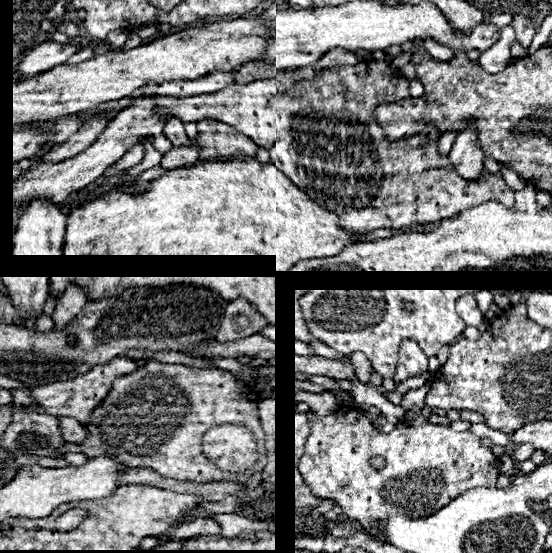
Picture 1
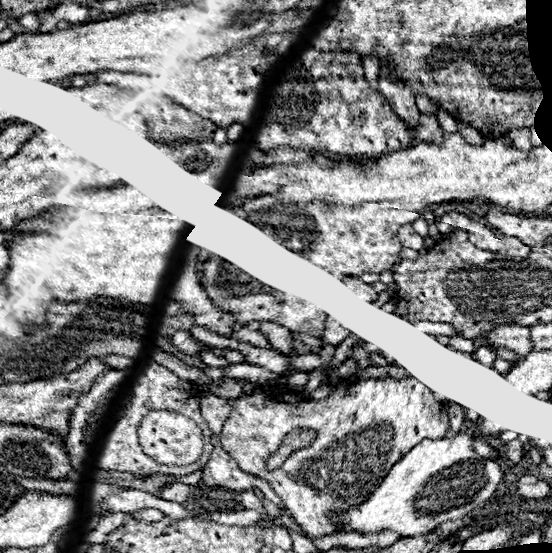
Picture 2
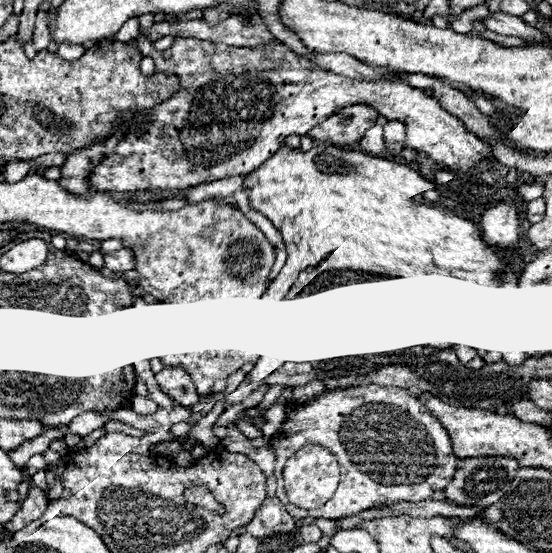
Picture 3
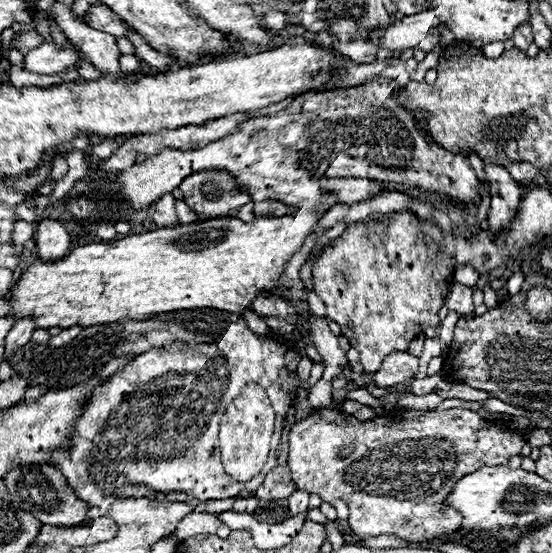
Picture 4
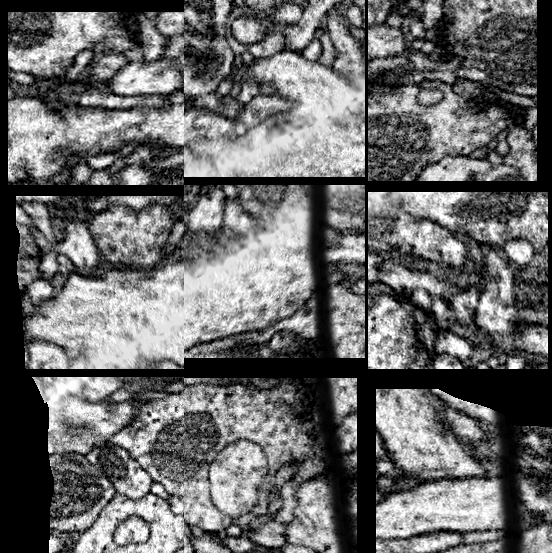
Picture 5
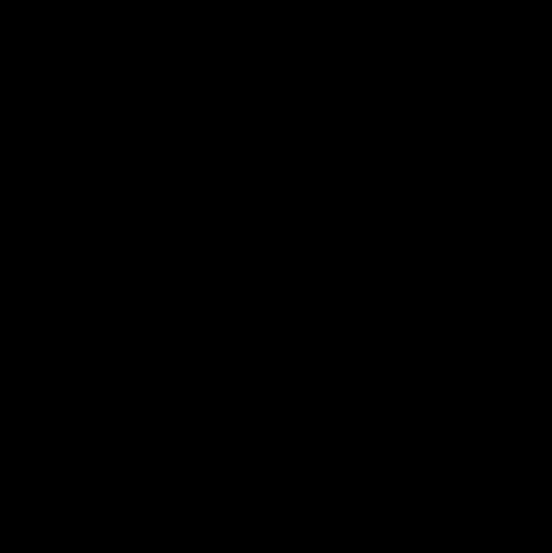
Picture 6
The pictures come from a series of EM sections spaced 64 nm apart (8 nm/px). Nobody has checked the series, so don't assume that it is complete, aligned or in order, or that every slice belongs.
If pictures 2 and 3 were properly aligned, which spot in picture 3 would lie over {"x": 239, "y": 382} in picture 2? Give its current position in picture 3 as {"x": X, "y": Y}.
{"x": 242, "y": 435}

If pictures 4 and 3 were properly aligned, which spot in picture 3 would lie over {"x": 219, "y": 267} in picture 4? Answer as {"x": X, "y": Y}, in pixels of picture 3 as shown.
{"x": 322, "y": 203}

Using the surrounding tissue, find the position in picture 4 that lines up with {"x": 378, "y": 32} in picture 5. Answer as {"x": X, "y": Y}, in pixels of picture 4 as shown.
{"x": 399, "y": 364}

